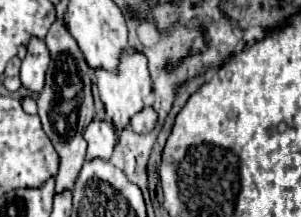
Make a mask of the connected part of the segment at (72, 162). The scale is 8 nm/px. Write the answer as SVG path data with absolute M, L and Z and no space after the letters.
M54 21L48 35L46 45L50 49L50 67L46 71L46 85L38 93L38 117L46 135L60 155L60 171L56 175L56 195L74 187L74 181L80 173L80 167L86 159L86 141L82 137L86 125L94 119L94 101L90 91L92 69L86 65L78 43L68 33L62 21Z

